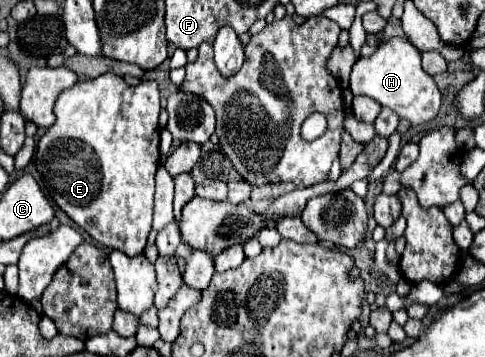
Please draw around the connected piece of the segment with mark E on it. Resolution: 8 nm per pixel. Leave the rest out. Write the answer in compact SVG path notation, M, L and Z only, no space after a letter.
M104 74L92 80L78 80L72 88L64 90L56 104L54 104L54 116L56 122L46 130L46 134L38 140L36 144L36 154L34 154L34 162L36 168L50 192L50 196L54 198L54 202L82 228L86 230L100 246L110 248L110 250L120 250L128 256L136 256L144 250L150 228L152 228L152 214L154 214L154 176L158 170L158 160L160 160L160 126L158 126L158 112L160 112L160 94L158 94L158 86L152 80L142 80L138 86L128 86L124 82L124 78L116 76L116 74Z

